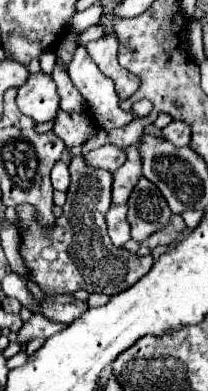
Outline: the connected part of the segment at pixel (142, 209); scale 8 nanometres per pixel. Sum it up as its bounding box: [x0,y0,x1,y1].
[127,177,171,241]

